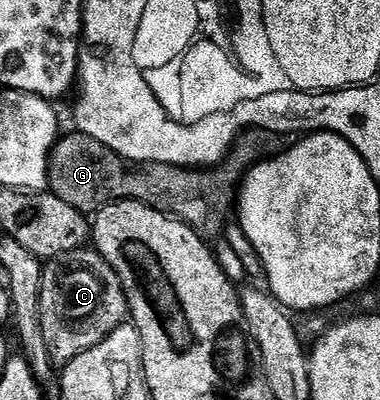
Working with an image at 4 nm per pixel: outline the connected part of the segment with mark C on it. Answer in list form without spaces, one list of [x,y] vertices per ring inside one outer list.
[[[89,247],[78,248],[75,252],[69,252],[63,256],[57,256],[55,260],[49,261],[42,270],[42,285],[40,286],[40,322],[44,326],[44,342],[48,346],[48,354],[53,358],[55,365],[65,366],[70,360],[75,360],[80,354],[84,354],[88,350],[92,350],[92,346],[96,346],[100,342],[104,342],[104,338],[109,336],[119,328],[121,324],[127,323],[130,307],[126,301],[124,294],[124,286],[120,282],[120,278],[116,278],[116,270],[112,270],[112,266],[108,266],[106,259]]]

